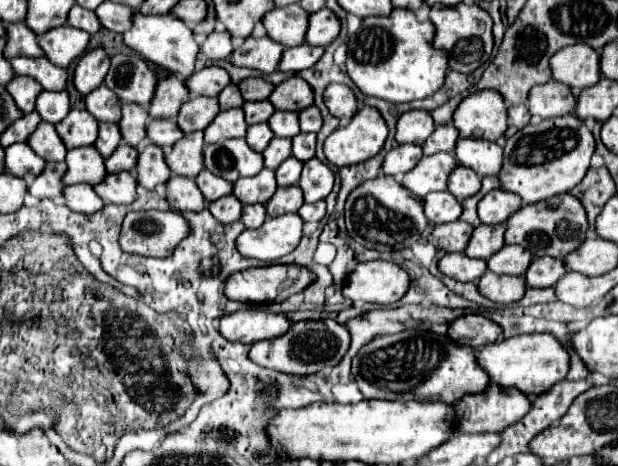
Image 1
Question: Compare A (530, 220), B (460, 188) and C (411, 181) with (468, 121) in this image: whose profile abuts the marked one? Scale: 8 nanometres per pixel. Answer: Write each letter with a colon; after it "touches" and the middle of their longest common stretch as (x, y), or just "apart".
A: apart
B: apart
C: apart

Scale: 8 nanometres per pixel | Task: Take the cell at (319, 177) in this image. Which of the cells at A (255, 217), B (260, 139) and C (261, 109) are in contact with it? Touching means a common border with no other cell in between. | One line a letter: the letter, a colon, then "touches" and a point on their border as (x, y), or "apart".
A: apart
B: apart
C: apart

